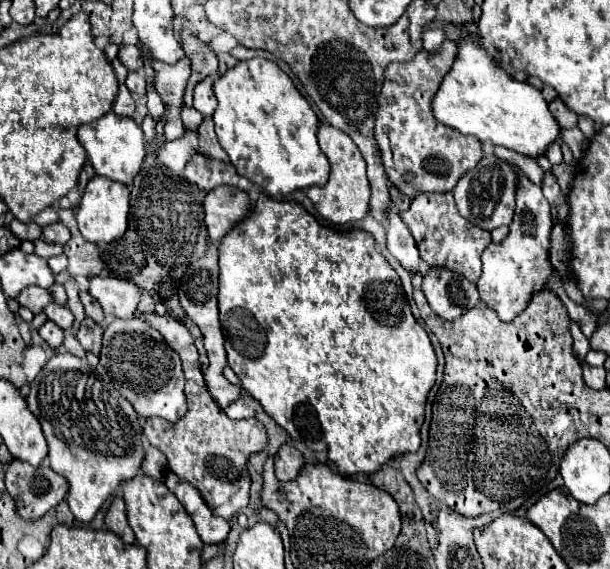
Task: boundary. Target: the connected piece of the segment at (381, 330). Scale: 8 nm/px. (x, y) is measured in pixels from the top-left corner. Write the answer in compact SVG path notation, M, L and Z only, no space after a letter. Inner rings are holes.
M261 197L253 213L223 237L219 245L219 267L221 267L219 319L221 319L223 337L225 337L225 351L227 351L229 367L239 377L241 389L245 389L251 397L255 397L263 405L267 415L271 415L275 423L289 433L291 439L305 443L311 451L327 453L329 463L333 463L341 475L353 477L353 479L359 475L373 475L393 457L415 453L421 447L419 431L425 421L427 395L435 383L437 355L429 341L427 331L415 321L411 313L399 275L387 263L387 259L377 251L375 239L367 231L357 229L355 239L353 239L351 233L339 233L329 227L323 227L299 203Z

